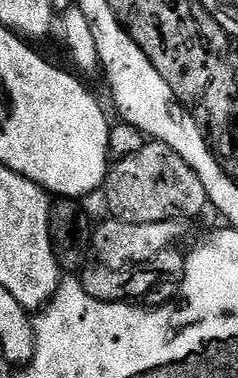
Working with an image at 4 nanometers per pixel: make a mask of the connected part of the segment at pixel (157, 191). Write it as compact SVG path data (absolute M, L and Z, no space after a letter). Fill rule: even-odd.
M152 140L151 145L136 151L132 157L123 157L119 162L110 166L107 180L105 182L105 194L107 193L107 205L111 208L110 216L116 221L125 223L161 223L172 219L184 219L183 217L199 217L203 208L208 208L207 192L201 183L201 179L177 155L169 146L161 141Z

